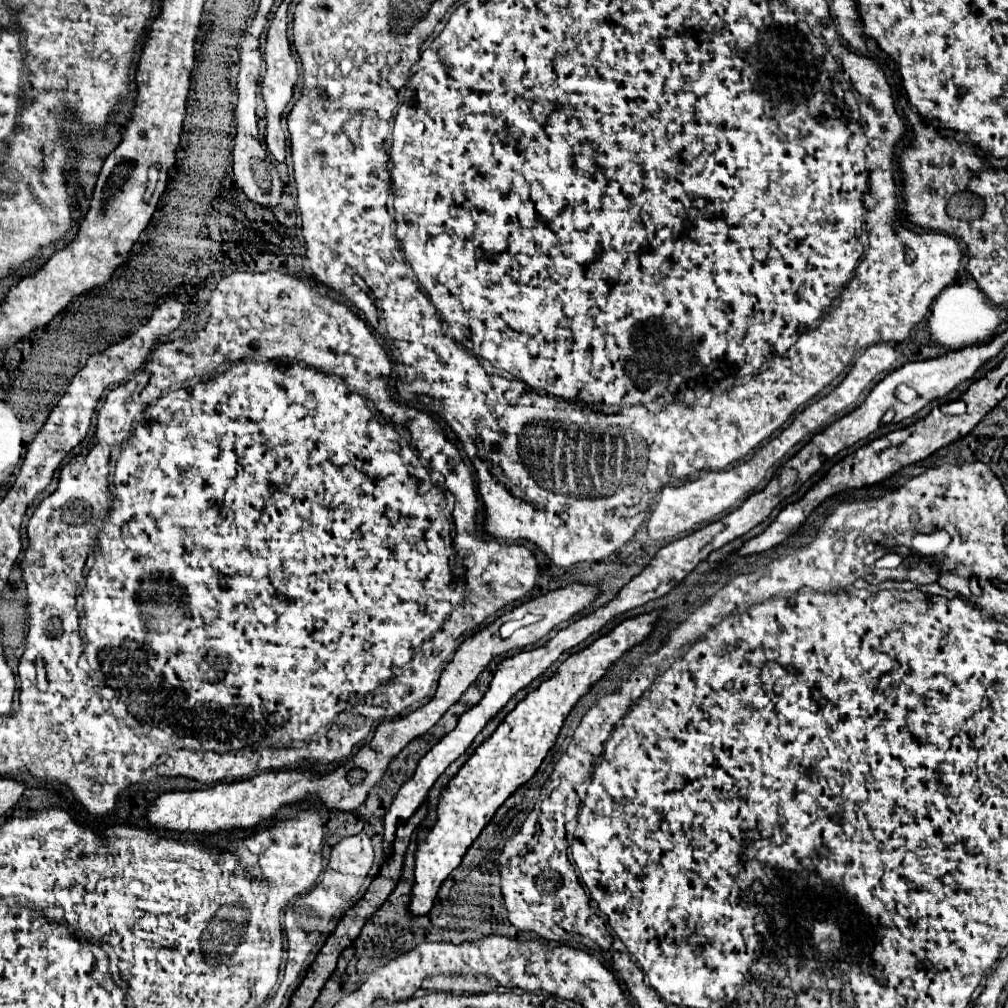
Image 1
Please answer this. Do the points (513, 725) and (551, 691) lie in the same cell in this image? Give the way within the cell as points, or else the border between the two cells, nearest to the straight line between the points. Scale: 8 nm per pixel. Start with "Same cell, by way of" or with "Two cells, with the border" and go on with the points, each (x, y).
Same cell, by way of (519, 719)

